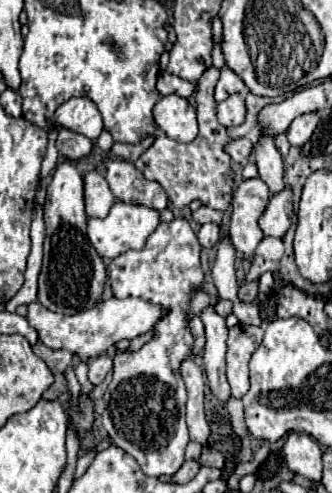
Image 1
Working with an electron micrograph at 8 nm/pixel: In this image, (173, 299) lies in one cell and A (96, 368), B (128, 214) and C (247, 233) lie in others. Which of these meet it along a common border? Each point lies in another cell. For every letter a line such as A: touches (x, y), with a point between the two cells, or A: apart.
A: touches (112, 365)
B: touches (142, 247)
C: apart

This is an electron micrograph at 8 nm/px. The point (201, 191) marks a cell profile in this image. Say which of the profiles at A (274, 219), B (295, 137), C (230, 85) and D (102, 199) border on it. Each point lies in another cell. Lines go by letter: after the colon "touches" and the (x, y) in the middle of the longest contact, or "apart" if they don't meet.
A: apart
B: apart
C: touches (215, 86)
D: apart

